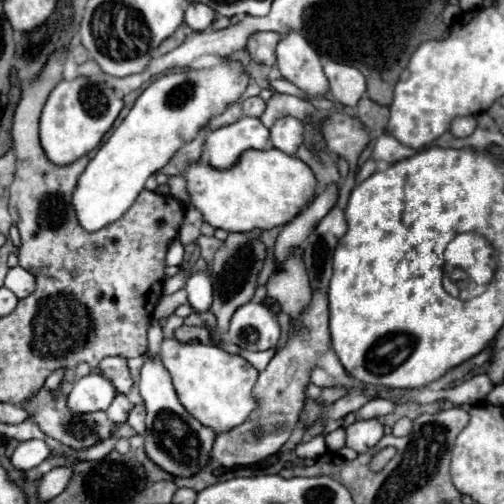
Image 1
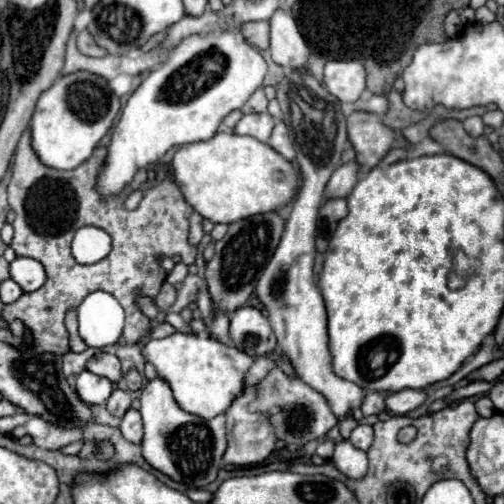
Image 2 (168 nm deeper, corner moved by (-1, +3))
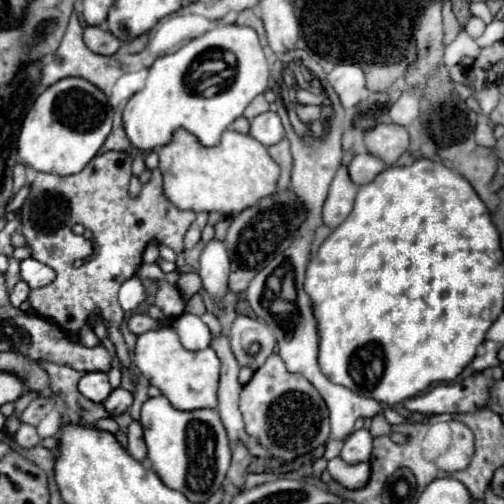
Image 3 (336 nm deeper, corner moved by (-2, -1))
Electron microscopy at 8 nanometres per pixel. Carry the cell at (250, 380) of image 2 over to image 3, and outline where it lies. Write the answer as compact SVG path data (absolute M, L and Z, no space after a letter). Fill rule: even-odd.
M160 395L144 403L140 423L148 445L148 461L166 487L184 493L192 503L206 503L222 487L230 467L230 445L216 409L184 413L174 409L170 401ZM204 435L208 435L210 441L206 441Z

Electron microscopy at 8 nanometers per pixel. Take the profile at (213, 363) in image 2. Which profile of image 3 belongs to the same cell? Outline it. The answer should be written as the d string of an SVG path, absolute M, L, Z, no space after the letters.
M160 327L138 335L134 349L134 363L140 369L140 373L150 381L150 385L156 385L176 409L192 411L216 407L220 359L216 357L212 347L202 351L186 351L180 345L178 333L172 327Z

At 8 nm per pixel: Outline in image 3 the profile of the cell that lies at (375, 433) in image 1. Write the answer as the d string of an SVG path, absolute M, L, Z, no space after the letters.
M360 429L360 431L354 431L344 441L344 447L342 447L340 457L348 465L354 465L354 463L368 461L370 459L370 453L372 453L372 435L370 435L368 429Z

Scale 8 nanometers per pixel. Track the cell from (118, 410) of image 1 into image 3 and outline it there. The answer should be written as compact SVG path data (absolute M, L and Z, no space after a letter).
M122 387L114 389L114 391L108 395L108 399L104 401L104 407L106 407L106 411L108 411L112 417L124 413L130 405L132 405L132 393L126 391L126 389L122 389Z

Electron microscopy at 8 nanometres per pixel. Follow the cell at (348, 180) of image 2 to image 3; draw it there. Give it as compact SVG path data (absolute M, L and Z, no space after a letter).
M364 153L364 155L356 155L350 165L348 165L348 171L350 171L350 177L356 185L364 185L364 183L370 183L374 181L382 171L386 169L386 163L372 155L372 153Z

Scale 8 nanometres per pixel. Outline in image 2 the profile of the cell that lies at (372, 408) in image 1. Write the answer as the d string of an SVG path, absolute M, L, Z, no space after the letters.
M403 389L397 393L389 393L385 397L385 407L393 415L405 415L407 411L419 407L425 401L427 393L425 391L415 391L415 389Z

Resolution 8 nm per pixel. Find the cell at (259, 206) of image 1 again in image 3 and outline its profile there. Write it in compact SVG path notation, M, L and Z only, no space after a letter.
M176 129L170 143L158 147L158 155L178 184L183 200L195 219L196 213L202 211L220 211L224 215L244 211L260 197L268 197L268 193L278 189L276 181L280 167L272 161L268 149L254 137L232 129L222 135L218 147L204 147L190 131Z

